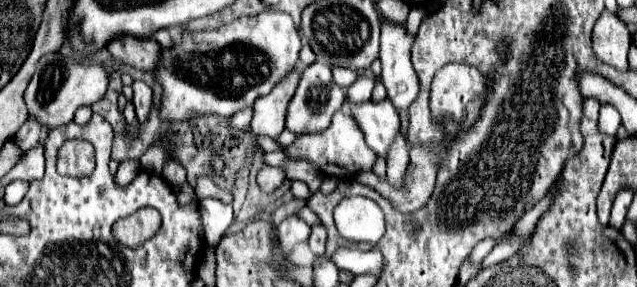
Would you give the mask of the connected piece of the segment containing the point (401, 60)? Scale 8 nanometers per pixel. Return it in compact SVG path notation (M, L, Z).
M382 19L380 39L380 61L382 61L382 83L388 91L388 99L394 107L408 109L418 95L418 75L410 63L410 49L414 35L408 33L406 23L394 23Z

